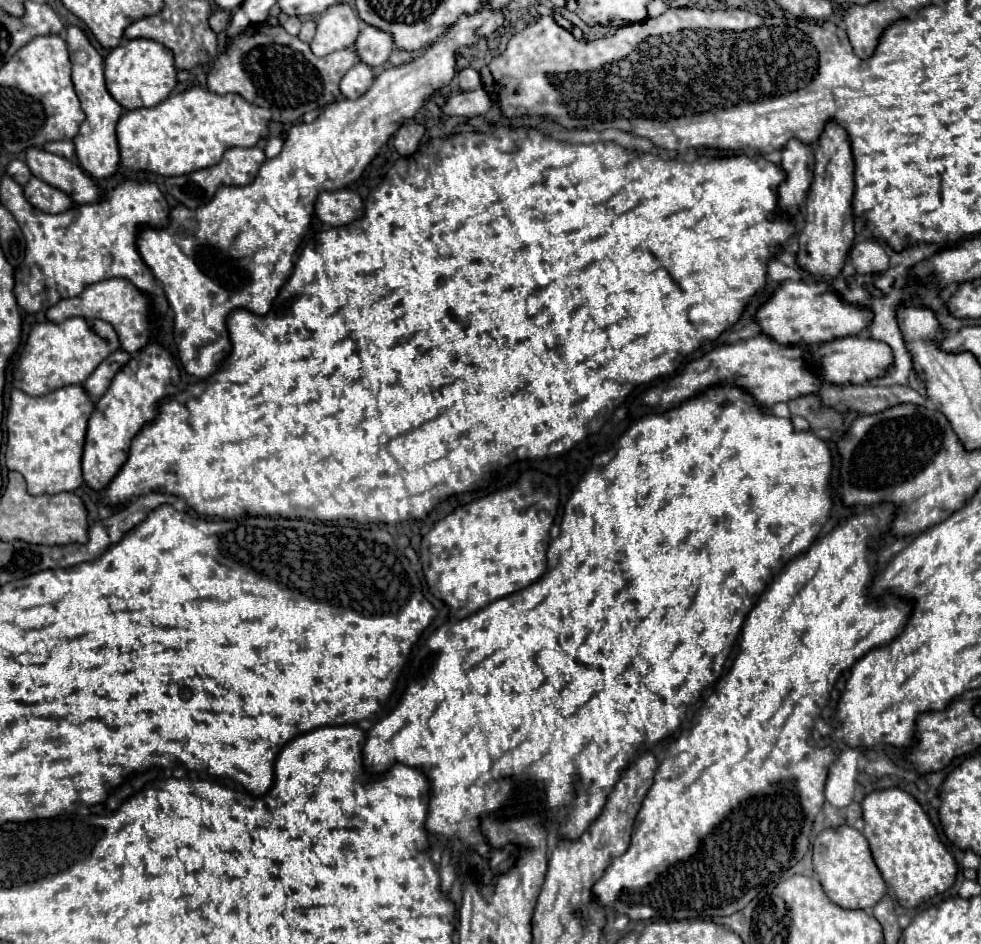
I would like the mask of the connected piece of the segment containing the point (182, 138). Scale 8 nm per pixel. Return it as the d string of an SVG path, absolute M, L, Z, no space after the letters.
M190 88L190 90L168 96L164 102L160 102L154 108L128 110L120 116L118 126L116 126L118 146L120 146L120 166L130 168L130 170L150 170L150 172L162 174L162 176L190 174L194 170L202 170L212 164L218 164L222 154L228 148L256 146L260 138L270 134L270 122L272 122L270 108L260 108L256 104L248 104L248 100L244 100L238 94L220 96L220 94L204 90L204 88Z

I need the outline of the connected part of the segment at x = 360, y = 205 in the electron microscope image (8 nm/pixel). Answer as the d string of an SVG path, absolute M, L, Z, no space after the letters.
M338 190L338 192L322 192L316 202L316 216L330 226L352 224L352 220L360 220L360 212L364 212L364 202L356 192Z

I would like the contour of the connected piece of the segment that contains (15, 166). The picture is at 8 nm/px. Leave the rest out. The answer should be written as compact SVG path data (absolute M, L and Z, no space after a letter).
M12 160L10 164L8 164L8 170L6 170L20 186L26 186L28 184L28 180L30 180L30 168L26 166L26 162L22 162L22 160Z

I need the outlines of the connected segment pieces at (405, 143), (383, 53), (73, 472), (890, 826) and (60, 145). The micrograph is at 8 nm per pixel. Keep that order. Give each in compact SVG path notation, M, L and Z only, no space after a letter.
M404 124L394 134L394 148L402 156L410 156L410 154L416 152L422 138L424 138L424 126L420 126L420 124Z
M366 26L360 32L354 46L358 50L360 60L366 62L368 66L382 66L390 58L392 50L396 48L388 32L380 32L380 28L372 28L372 26Z
M82 384L64 386L44 396L28 396L26 392L12 390L6 416L6 466L26 478L30 494L74 492L84 484L80 456L84 452L84 428L88 428L92 404Z
M900 788L870 792L862 800L862 818L862 834L870 844L872 858L902 908L916 908L920 902L930 900L954 884L958 872L956 860L940 842L922 806L910 794Z
M60 140L60 142L46 142L44 144L44 150L52 152L52 154L58 154L58 156L64 156L68 160L74 158L74 144L70 140Z

